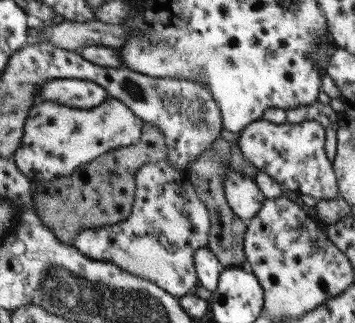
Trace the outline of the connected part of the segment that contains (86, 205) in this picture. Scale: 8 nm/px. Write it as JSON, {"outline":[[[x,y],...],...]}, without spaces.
{"outline":[[[143,123],[136,143],[93,156],[90,162],[76,167],[70,175],[36,182],[31,193],[36,216],[54,234],[55,239],[73,246],[78,231],[123,221],[131,212],[136,170],[146,163],[155,163],[164,157],[164,135],[156,125]]]}

